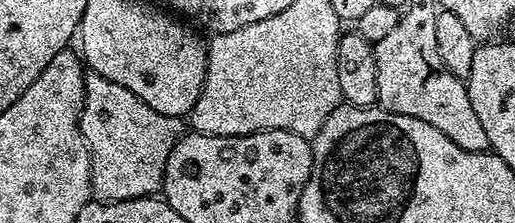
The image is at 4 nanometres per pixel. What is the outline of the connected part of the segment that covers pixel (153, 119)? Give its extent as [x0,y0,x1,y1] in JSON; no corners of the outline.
[79,75,184,202]

